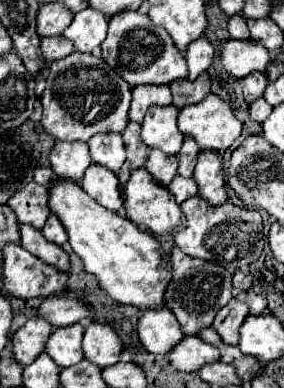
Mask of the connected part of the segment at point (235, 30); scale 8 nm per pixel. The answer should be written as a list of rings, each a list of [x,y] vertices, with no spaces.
[[[233,16],[231,20],[229,20],[229,34],[231,34],[231,38],[237,38],[237,40],[245,40],[245,38],[249,38],[249,30],[247,30],[247,20],[243,18],[243,16]]]

